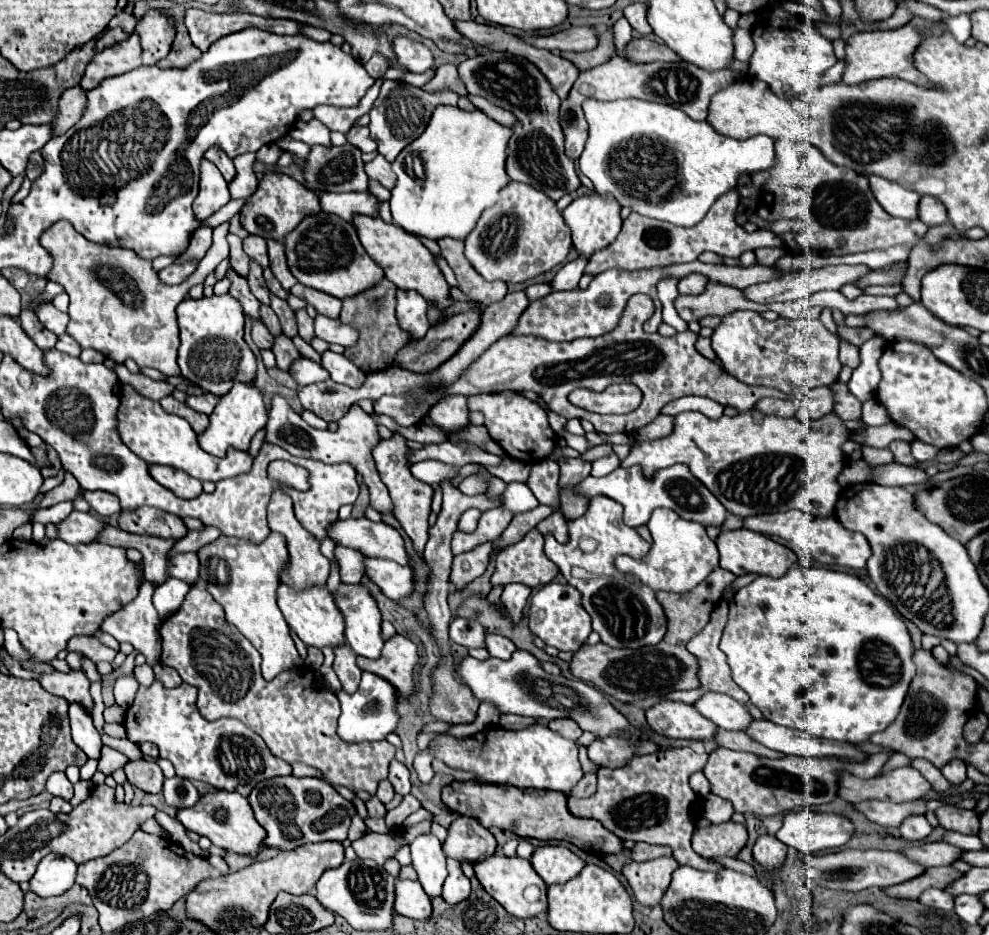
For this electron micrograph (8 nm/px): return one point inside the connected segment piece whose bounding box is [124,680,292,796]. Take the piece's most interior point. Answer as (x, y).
(225, 754)

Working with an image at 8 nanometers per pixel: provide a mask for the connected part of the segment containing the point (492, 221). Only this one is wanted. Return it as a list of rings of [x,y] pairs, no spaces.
[[[508,182],[508,186],[500,190],[498,202],[484,210],[476,228],[466,236],[464,246],[464,256],[484,280],[520,284],[564,262],[572,240],[554,200],[528,184]]]

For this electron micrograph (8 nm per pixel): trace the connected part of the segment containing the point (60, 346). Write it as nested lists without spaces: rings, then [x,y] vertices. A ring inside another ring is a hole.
[[[62,334],[62,336],[58,338],[58,342],[56,342],[54,348],[60,350],[60,352],[66,352],[66,354],[70,354],[70,356],[80,356],[80,346],[78,346],[78,342],[76,342],[74,338],[70,338],[68,334]]]

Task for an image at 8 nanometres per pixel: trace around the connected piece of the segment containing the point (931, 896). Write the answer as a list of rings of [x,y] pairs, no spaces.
[[[924,890],[920,896],[920,902],[932,908],[942,908],[942,910],[952,910],[954,908],[954,896],[946,894],[944,890]]]

